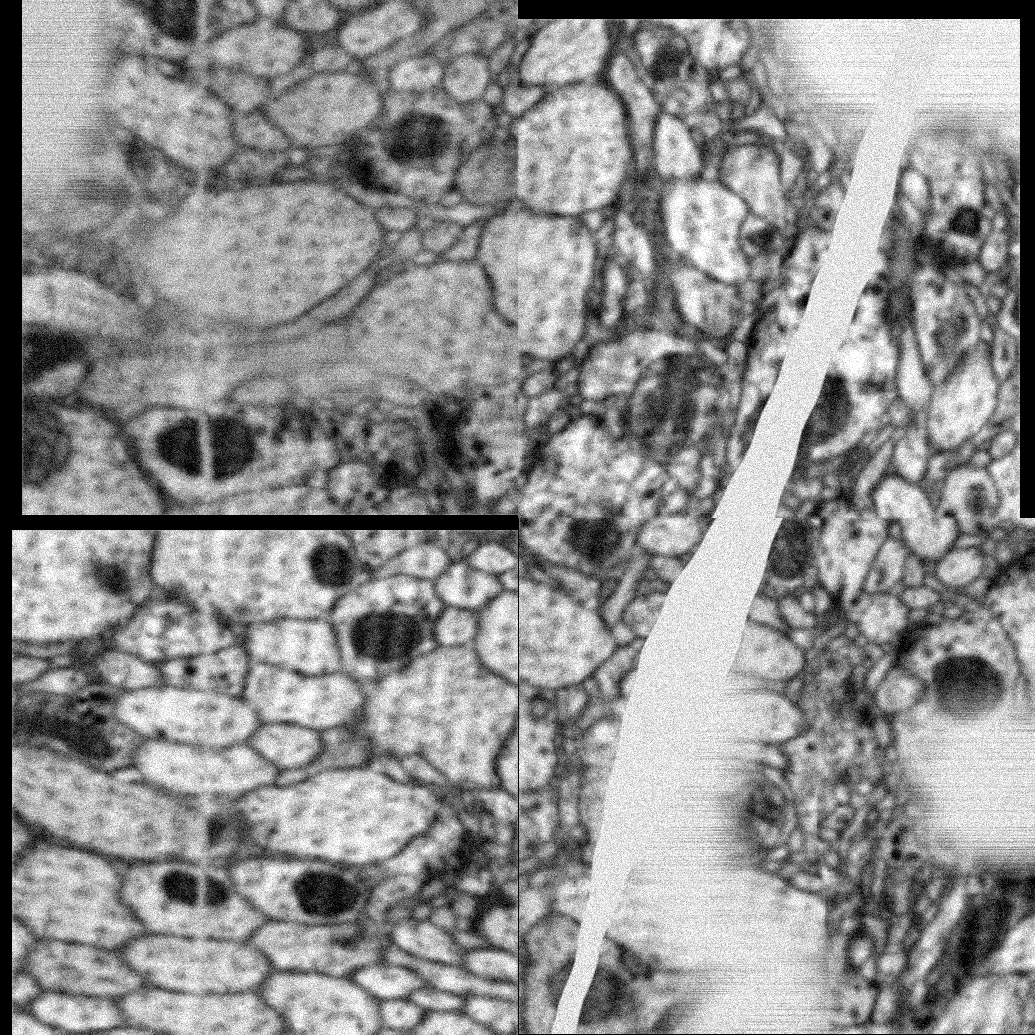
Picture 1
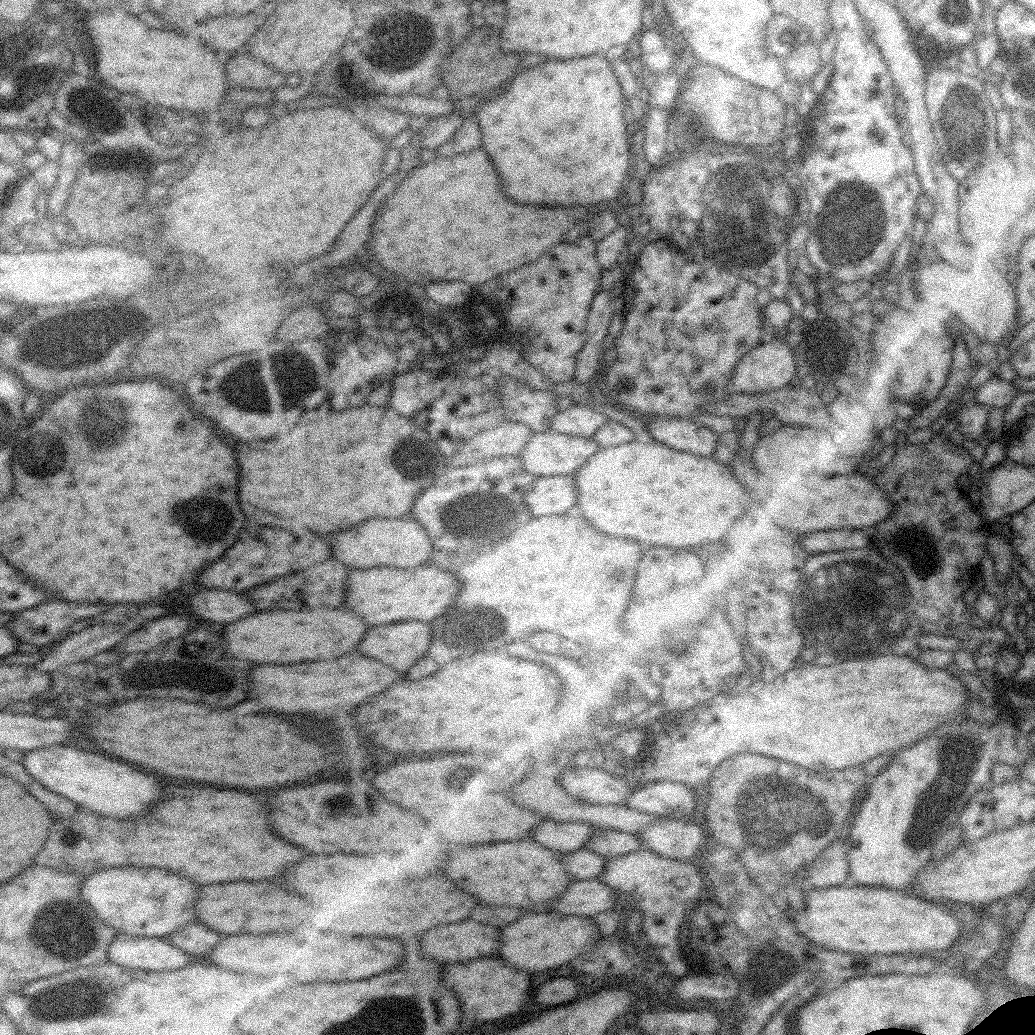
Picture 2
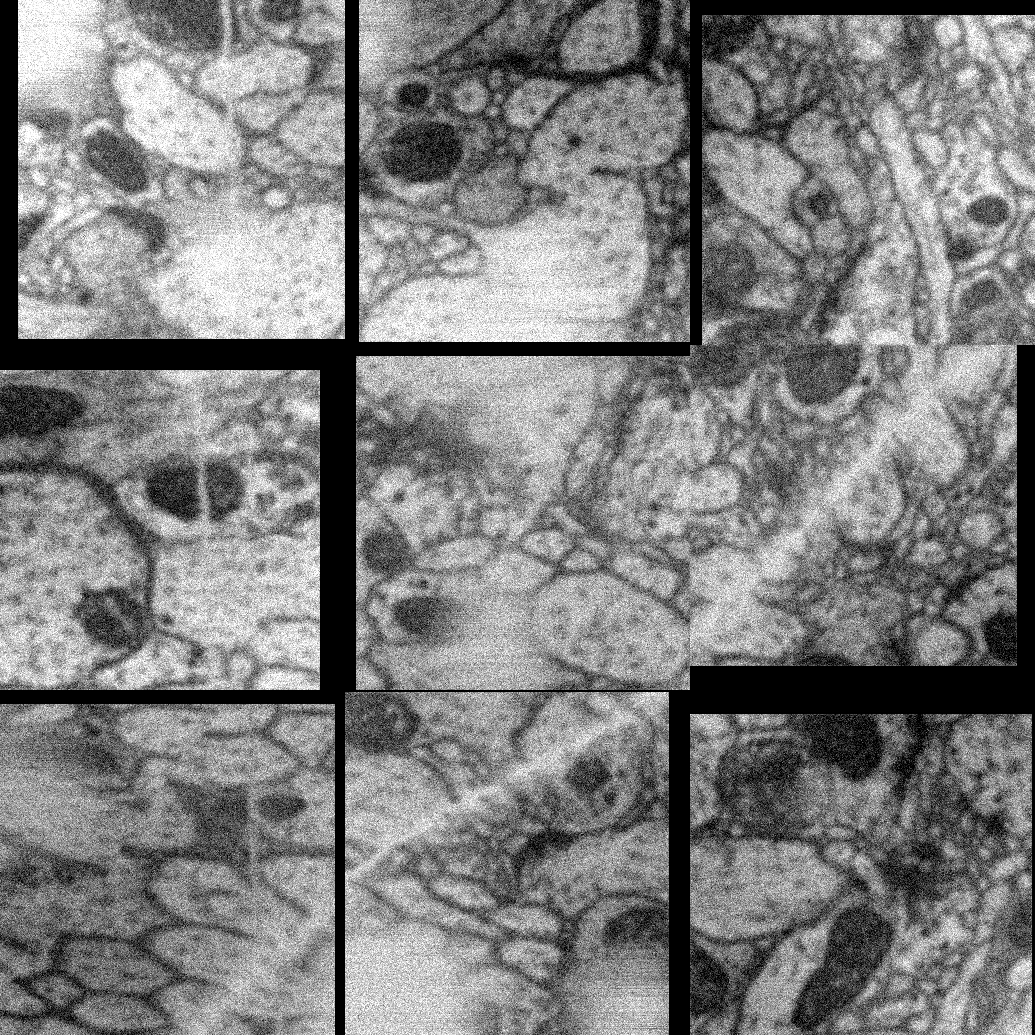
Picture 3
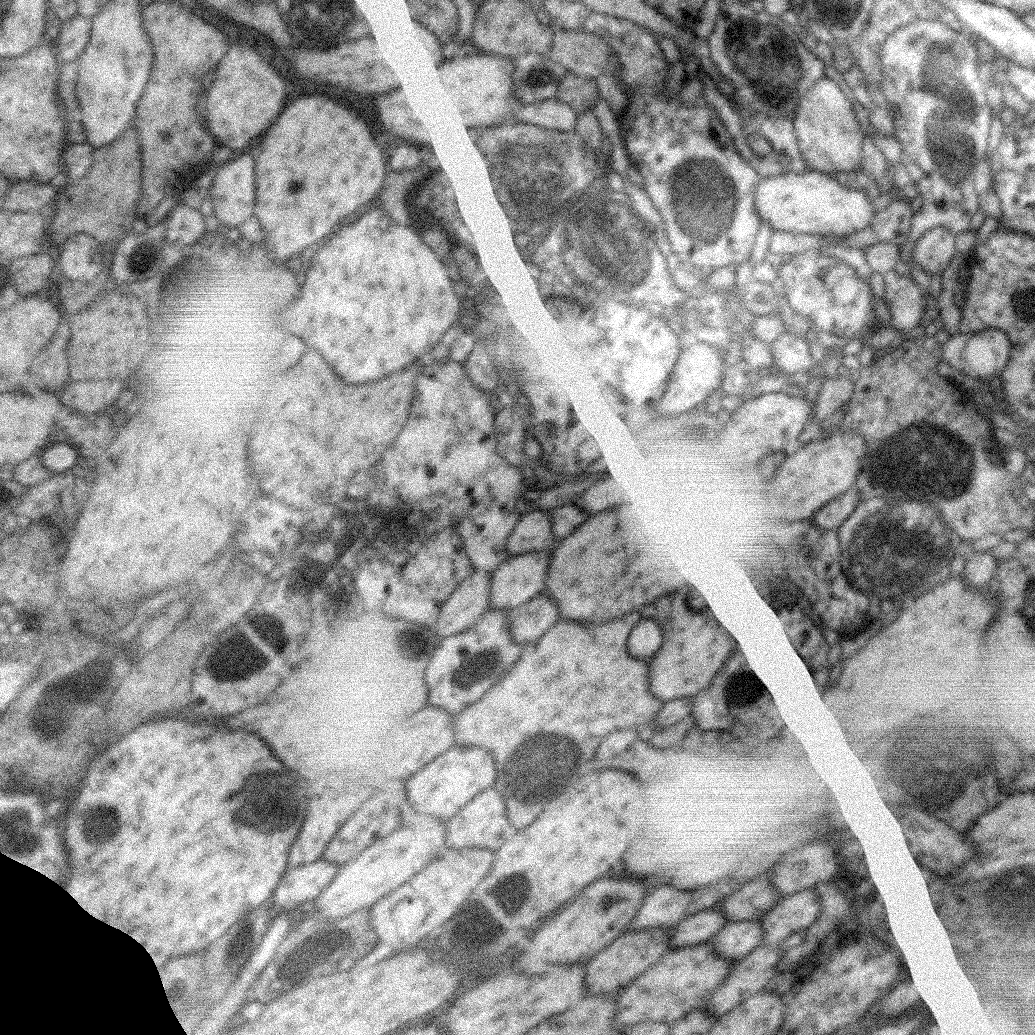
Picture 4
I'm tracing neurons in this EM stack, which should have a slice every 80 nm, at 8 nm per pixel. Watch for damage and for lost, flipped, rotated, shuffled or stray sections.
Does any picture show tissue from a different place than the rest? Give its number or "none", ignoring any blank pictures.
none

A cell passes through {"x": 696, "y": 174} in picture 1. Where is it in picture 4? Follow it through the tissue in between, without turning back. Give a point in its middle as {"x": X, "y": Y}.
{"x": 368, "y": 64}

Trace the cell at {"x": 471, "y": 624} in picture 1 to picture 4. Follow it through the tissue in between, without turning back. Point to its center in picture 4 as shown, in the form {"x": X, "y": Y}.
{"x": 531, "y": 620}

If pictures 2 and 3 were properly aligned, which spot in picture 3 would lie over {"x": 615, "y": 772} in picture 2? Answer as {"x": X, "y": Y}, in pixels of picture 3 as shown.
{"x": 499, "y": 885}

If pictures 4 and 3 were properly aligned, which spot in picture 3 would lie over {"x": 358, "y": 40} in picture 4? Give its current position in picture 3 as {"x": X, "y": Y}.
{"x": 728, "y": 62}

